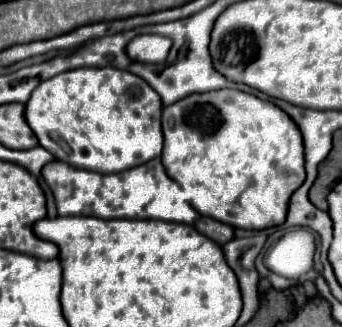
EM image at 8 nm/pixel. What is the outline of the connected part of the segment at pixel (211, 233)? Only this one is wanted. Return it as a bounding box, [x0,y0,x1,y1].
[194,216,234,246]

